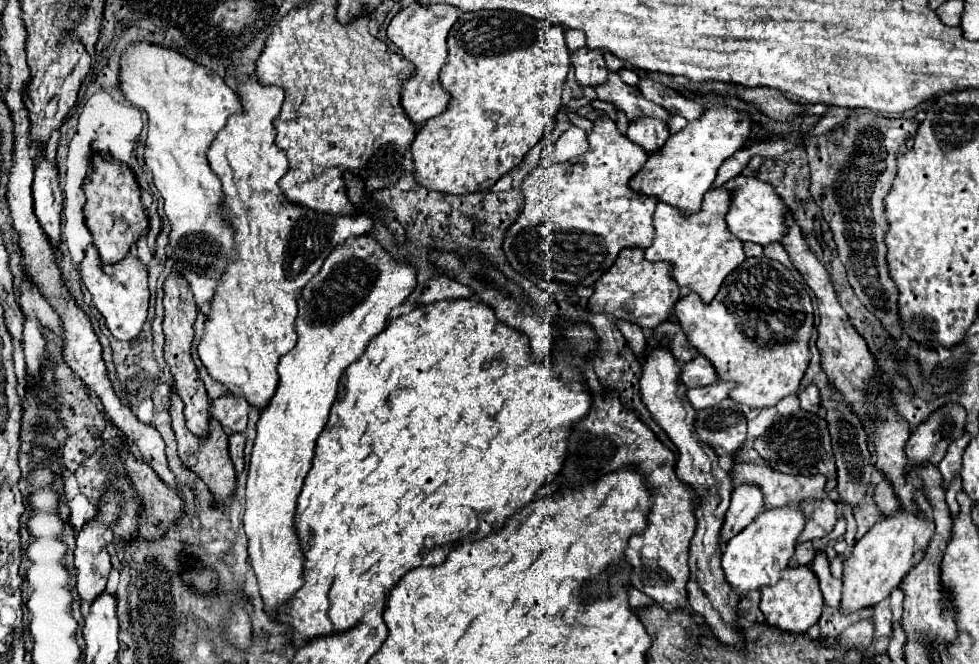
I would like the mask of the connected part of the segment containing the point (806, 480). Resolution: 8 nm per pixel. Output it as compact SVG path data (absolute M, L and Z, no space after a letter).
M736 463L728 475L730 475L734 487L750 483L750 485L756 485L758 489L762 489L762 493L764 493L764 509L776 509L776 507L790 505L792 501L798 501L798 505L800 505L800 509L804 511L804 517L806 517L806 525L804 525L804 531L798 537L798 543L822 539L836 525L838 505L824 491L824 485L826 485L826 477L824 475L812 475L812 477L784 475L780 471L774 471L768 465L752 465L752 463Z

